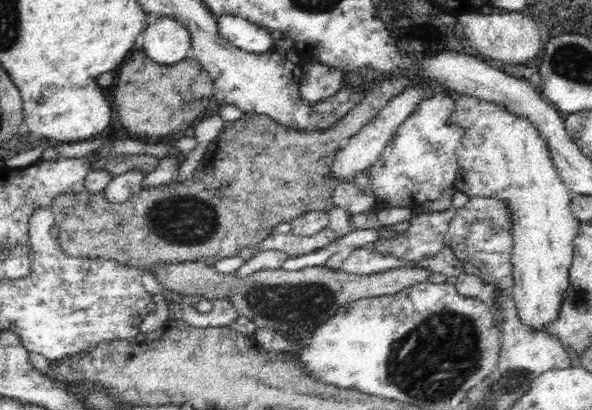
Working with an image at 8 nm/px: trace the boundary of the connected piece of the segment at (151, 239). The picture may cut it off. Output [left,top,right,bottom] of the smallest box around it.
[51,73,417,270]

